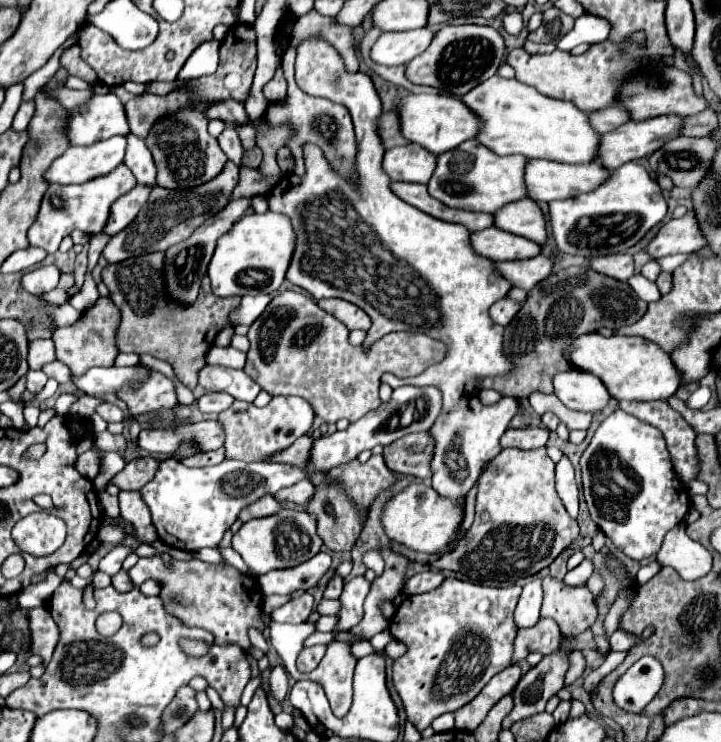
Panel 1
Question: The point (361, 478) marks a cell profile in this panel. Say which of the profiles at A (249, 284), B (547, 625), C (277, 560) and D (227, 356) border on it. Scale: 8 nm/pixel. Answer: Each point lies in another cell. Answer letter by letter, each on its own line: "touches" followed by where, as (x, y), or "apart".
A: apart
B: apart
C: touches (315, 526)
D: apart

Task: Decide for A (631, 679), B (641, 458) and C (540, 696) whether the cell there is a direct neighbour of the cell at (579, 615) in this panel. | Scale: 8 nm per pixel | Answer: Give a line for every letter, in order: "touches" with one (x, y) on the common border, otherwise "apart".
A: apart
B: apart
C: touches (567, 634)

